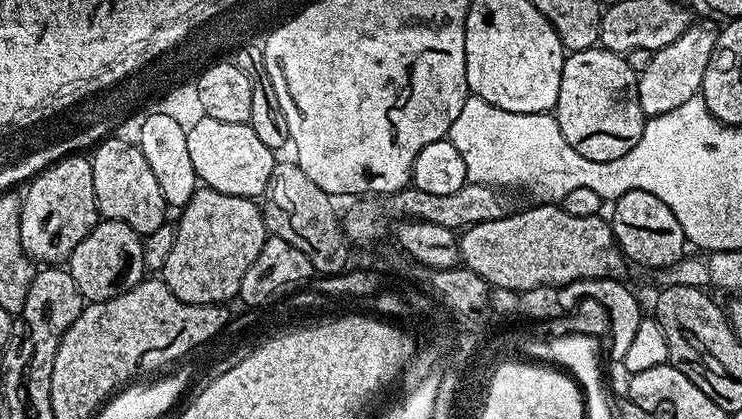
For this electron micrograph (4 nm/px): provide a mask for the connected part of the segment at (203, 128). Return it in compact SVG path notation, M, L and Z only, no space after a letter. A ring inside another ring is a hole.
M201 115L193 128L187 129L186 150L190 152L190 166L194 166L197 181L203 187L213 188L222 194L263 197L270 182L270 174L278 163L275 151L258 139L251 123L235 124L218 122L214 118Z

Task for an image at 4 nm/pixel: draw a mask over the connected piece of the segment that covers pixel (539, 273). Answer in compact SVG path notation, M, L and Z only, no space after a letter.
M540 202L525 212L509 211L502 218L472 224L458 236L458 256L463 267L478 274L492 288L504 287L516 293L534 287L567 286L576 280L606 280L623 277L626 257L616 245L611 223L600 216L574 218L552 202Z

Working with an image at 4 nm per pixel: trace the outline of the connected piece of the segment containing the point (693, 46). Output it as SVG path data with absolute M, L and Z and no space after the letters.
M693 22L681 36L670 42L670 46L662 46L652 54L650 66L638 74L636 81L638 102L645 117L670 114L670 110L678 110L682 102L690 102L690 98L698 95L702 78L706 74L706 62L710 62L710 54L716 45L716 33L715 27Z

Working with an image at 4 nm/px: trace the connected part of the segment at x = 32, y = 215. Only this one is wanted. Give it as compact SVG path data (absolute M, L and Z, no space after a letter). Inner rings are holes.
M71 154L32 177L20 200L20 249L25 257L44 266L67 261L69 254L98 223L93 198L92 161L84 154Z

